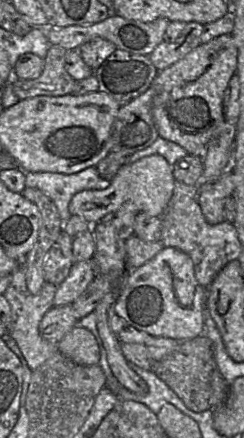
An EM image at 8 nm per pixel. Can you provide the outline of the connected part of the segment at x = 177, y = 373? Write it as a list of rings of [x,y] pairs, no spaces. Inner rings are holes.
[[[204,334],[185,340],[173,353],[159,362],[154,362],[156,375],[172,389],[184,405],[193,412],[211,409],[212,373],[217,369],[214,343]]]

